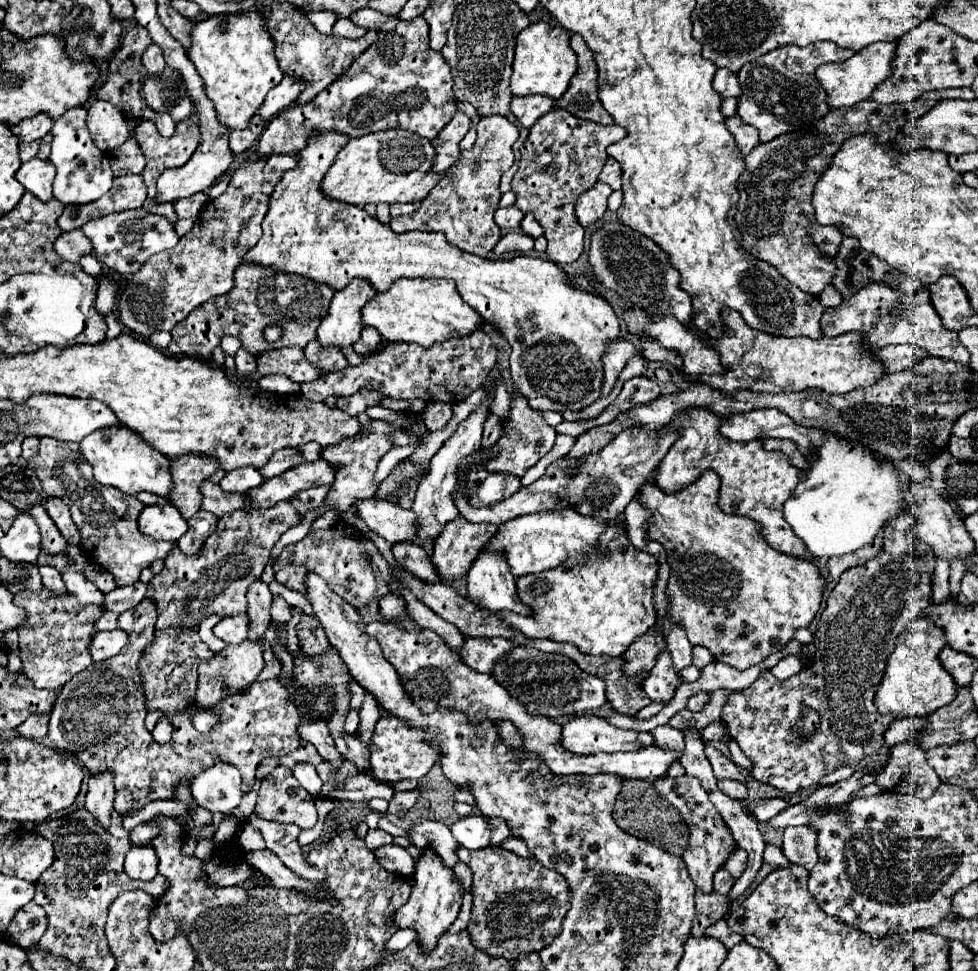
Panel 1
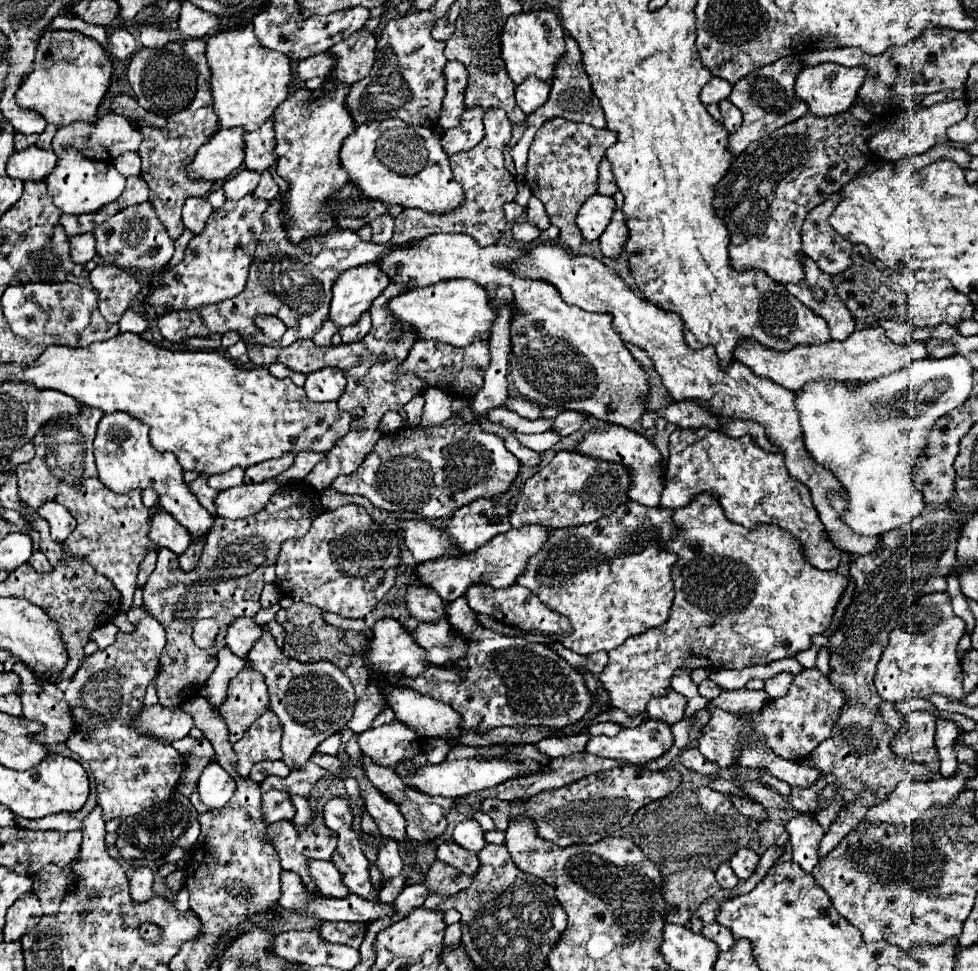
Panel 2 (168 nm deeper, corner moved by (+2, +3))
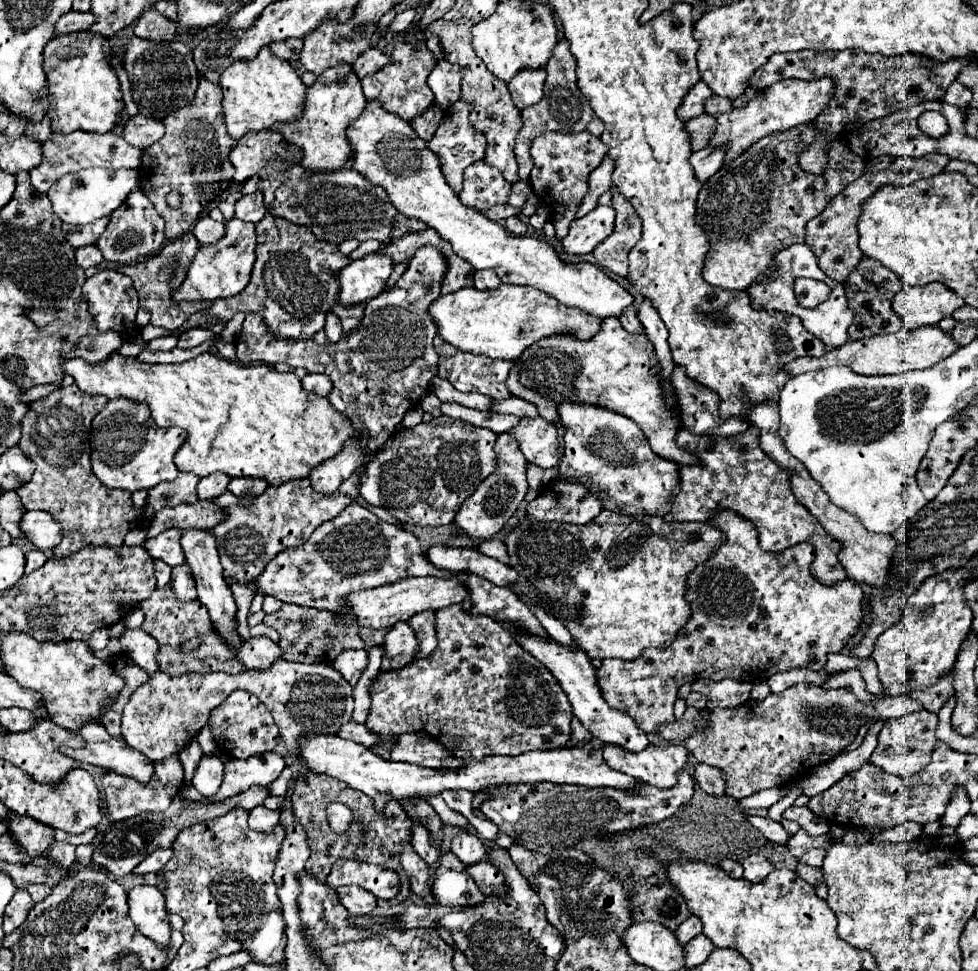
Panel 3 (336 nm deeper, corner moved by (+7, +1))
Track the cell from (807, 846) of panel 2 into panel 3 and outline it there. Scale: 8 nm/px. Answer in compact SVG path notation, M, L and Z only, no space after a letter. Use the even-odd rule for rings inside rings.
M798 864L798 874L812 886L816 886L816 884L820 884L824 880L824 874L818 868L806 868L804 864Z

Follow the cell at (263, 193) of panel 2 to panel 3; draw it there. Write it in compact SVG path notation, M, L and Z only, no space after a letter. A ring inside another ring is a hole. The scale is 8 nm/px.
M254 192L250 196L242 196L238 202L236 202L236 212L234 216L244 220L244 222L260 222L262 216L266 214L266 208L262 204L262 194L260 192Z

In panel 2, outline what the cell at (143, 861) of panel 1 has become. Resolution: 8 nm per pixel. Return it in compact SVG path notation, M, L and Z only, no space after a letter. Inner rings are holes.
M137 866L131 878L131 896L135 898L135 902L145 902L153 896L151 884L153 884L153 870L149 866Z

